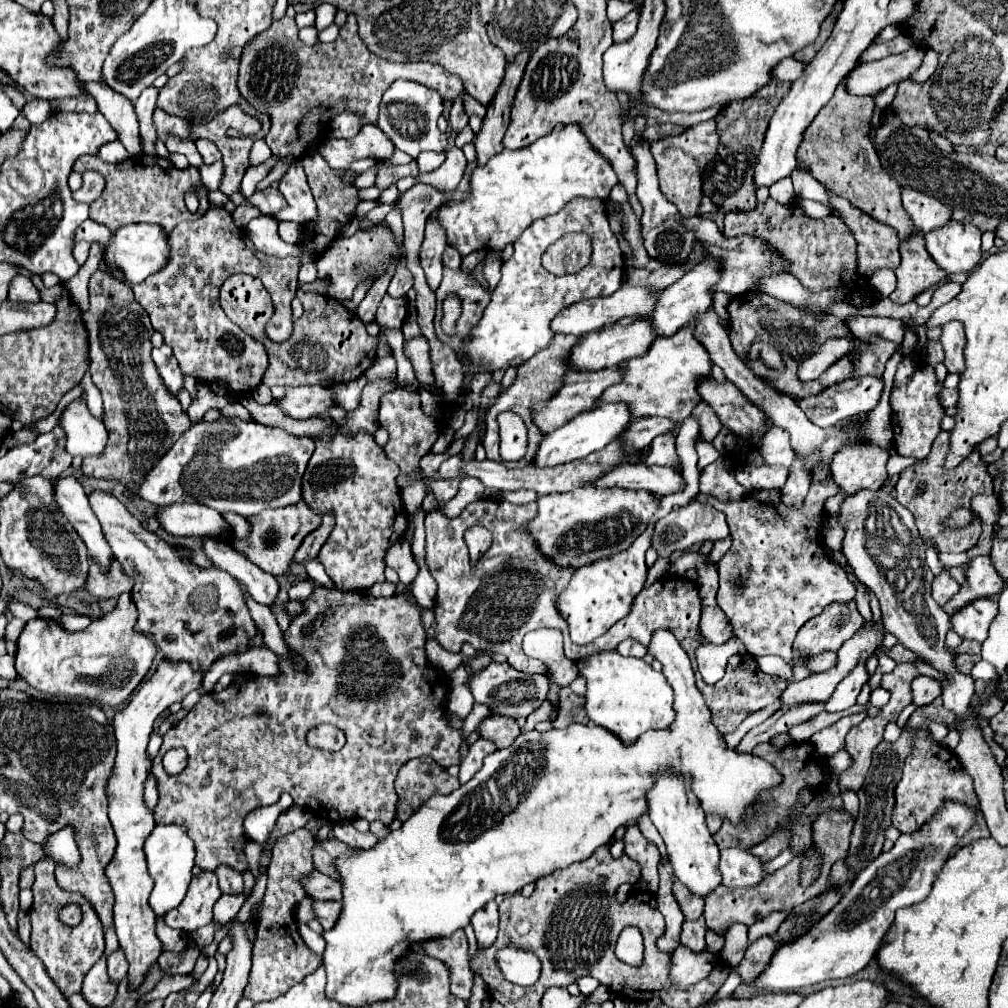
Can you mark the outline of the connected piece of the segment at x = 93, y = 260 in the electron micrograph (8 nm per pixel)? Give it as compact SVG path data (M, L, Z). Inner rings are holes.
M91 244L89 260L79 268L79 272L75 274L73 280L65 282L65 286L67 286L69 292L71 292L71 298L79 304L79 308L81 308L83 312L89 310L89 290L87 290L87 284L89 284L91 274L99 268L101 256L103 256L103 246L101 246L101 244Z

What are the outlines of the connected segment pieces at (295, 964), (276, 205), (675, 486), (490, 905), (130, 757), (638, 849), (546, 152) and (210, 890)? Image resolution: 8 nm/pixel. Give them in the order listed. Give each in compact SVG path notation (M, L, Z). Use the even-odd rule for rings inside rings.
M301 828L293 834L281 838L273 846L273 860L267 872L267 892L263 906L259 910L259 916L255 918L257 928L257 940L253 946L253 972L249 974L249 984L245 988L245 998L253 1002L273 1000L281 994L285 994L291 986L305 980L305 976L313 974L321 966L321 956L313 954L303 938L297 934L295 914L293 906L303 900L305 890L299 884L299 876L307 876L313 872L311 862L311 848L315 846L315 840L309 830Z
M267 188L263 192L255 192L251 198L247 198L247 202L251 202L257 210L261 210L263 214L277 214L283 206L287 206L285 198L281 196L281 192L277 188Z
M621 462L621 466L615 466L613 470L601 474L601 478L597 478L597 482L593 482L591 486L623 486L629 490L649 490L659 496L667 496L683 488L683 478L669 466Z
M495 901L487 902L481 910L477 910L477 914L473 914L471 926L475 928L479 946L489 948L497 938L497 926L499 926L499 912Z
M163 660L157 668L157 672L143 684L143 688L127 702L127 706L119 708L113 716L115 726L115 738L117 738L117 756L113 774L107 784L107 798L109 798L109 820L117 836L117 848L115 854L105 868L105 876L113 888L115 894L115 906L113 906L113 920L115 930L119 936L119 944L125 950L125 956L129 960L129 982L131 986L139 986L145 978L145 972L157 962L161 954L161 942L155 936L155 914L149 906L149 894L153 888L153 880L147 874L147 862L143 844L145 838L151 834L155 822L151 810L145 806L143 790L145 780L151 774L153 760L147 754L149 736L153 732L155 718L167 710L173 702L181 702L191 690L201 688L201 674L193 672L193 668L187 662L173 662Z
M627 826L627 832L623 836L625 840L625 854L629 858L633 858L635 862L641 864L643 868L643 878L649 882L649 890L651 892L657 892L657 882L659 882L659 876L657 876L657 864L659 864L659 850L655 844L651 844L639 830L639 826Z
M569 124L561 132L551 132L527 148L503 150L493 156L485 166L477 166L471 174L469 194L457 202L445 202L439 208L437 220L445 228L447 244L453 246L461 258L475 250L503 250L507 244L515 242L521 232L537 218L557 214L571 198L577 196L607 200L615 184L617 174L613 174L611 164L601 158L601 154L589 144L587 136L577 126Z
M201 872L189 884L187 896L181 902L181 906L165 914L167 926L177 928L185 934L191 934L197 928L211 924L213 922L211 908L219 896L221 896L221 890L217 886L215 872Z

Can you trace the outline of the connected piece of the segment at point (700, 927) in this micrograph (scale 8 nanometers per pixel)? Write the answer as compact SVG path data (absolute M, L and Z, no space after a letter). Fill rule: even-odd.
M697 918L697 922L689 922L685 920L681 926L681 944L685 944L687 948L691 948L693 952L703 952L705 948L705 918Z

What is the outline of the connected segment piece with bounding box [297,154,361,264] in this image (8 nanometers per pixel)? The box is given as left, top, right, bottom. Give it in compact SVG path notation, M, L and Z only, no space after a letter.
M319 154L305 156L301 160L301 164L307 174L307 182L309 182L309 188L311 188L315 204L317 204L317 218L303 226L301 240L297 242L297 246L301 246L301 250L303 250L301 264L309 264L315 260L315 256L321 254L321 250L325 250L325 246L329 246L339 236L341 228L345 228L355 218L355 208L361 200L359 200L359 188L355 188L353 182L343 180L343 170L329 168L327 162Z

